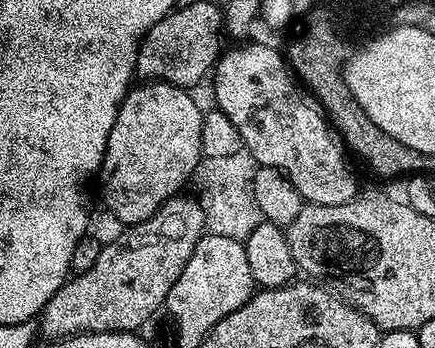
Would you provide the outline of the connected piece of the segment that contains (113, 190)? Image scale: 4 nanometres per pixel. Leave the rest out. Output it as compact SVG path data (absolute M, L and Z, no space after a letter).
M151 80L139 84L129 89L118 108L114 128L110 128L104 162L98 171L98 182L104 185L104 206L124 228L150 219L164 201L179 195L185 189L183 186L188 177L191 179L195 175L202 159L202 106L188 95L191 93L183 86Z

